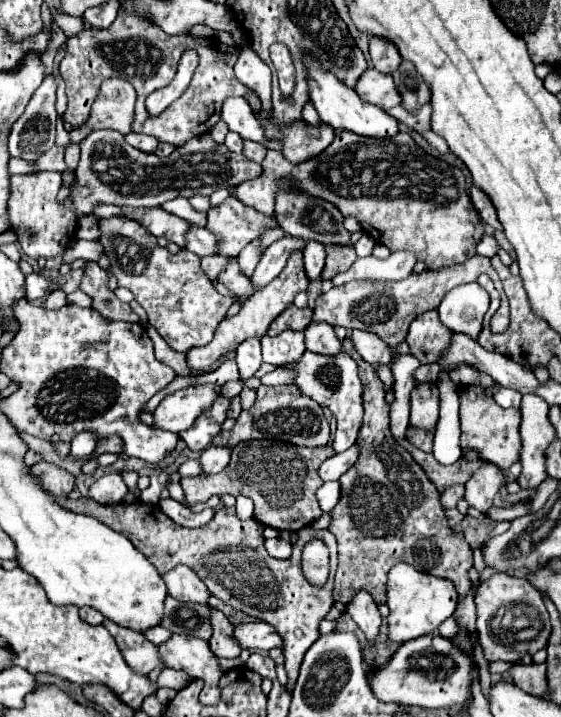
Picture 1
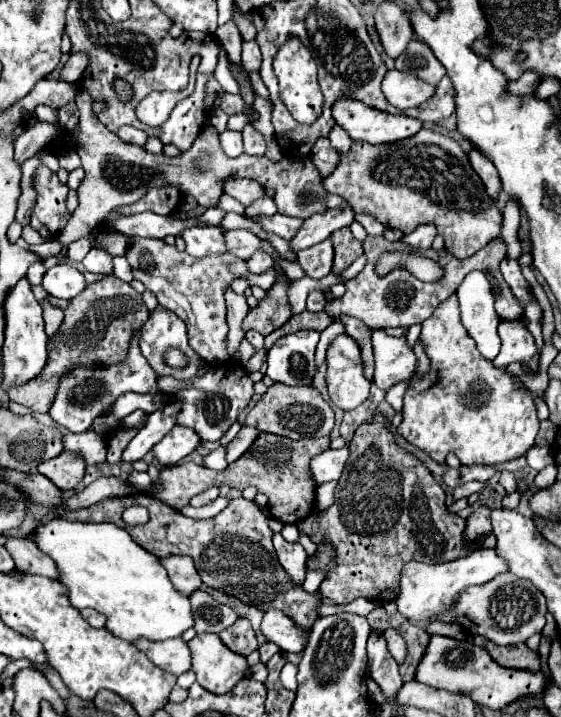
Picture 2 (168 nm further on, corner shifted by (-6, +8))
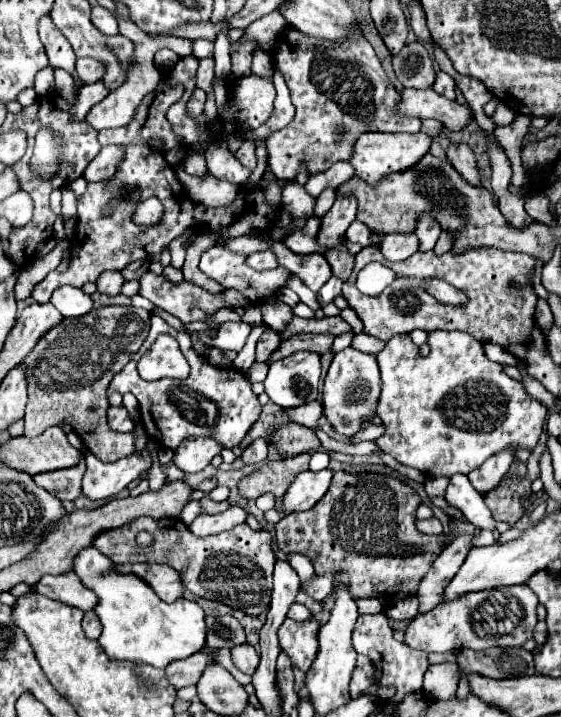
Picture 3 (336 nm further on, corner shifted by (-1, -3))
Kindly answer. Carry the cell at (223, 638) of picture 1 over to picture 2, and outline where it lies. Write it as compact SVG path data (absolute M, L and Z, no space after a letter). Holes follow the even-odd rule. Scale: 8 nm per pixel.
M246 618L236 620L236 624L232 624L232 628L226 628L224 632L220 632L220 640L232 652L236 652L240 656L248 656L250 652L254 652L258 648L256 634L254 634L254 630Z

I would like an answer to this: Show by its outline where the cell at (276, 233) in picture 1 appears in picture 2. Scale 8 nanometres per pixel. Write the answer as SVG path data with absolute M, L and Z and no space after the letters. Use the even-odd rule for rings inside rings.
M128 236L130 244L126 248L126 260L132 266L132 274L136 280L140 280L146 290L150 290L156 298L158 304L164 306L166 310L174 312L178 318L184 320L186 330L188 330L188 342L194 348L194 352L208 360L210 364L226 364L230 360L228 354L228 322L226 322L226 304L224 304L224 288L236 278L236 276L246 276L250 280L250 287L258 286L263 290L268 290L276 278L276 271L271 267L261 274L250 274L244 266L244 262L232 254L222 254L222 256L204 256L204 258L194 258L186 252L178 252L176 246L168 246L164 240L158 238L140 238L140 236Z

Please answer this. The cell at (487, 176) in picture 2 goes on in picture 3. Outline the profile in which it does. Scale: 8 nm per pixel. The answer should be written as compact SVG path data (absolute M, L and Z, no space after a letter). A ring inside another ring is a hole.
M451 143L445 153L447 153L449 161L453 163L453 167L455 167L471 185L477 185L477 187L483 185L483 173L481 173L481 169L477 167L475 155L473 155L473 151L469 149L469 145L465 145L465 143Z

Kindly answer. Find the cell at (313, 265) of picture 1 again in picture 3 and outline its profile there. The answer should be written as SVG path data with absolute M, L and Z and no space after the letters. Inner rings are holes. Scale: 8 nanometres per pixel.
M273 243L271 249L275 251L279 265L283 265L289 273L297 275L311 291L317 293L329 281L331 267L323 255L295 255L283 243Z

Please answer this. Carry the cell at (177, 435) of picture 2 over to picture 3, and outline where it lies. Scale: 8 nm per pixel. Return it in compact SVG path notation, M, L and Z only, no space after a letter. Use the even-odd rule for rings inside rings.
M187 437L175 451L173 463L185 473L197 473L205 469L221 451L223 445L211 437Z

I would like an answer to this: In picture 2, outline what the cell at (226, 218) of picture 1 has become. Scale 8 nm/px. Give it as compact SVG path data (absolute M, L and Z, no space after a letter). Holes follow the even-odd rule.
M280 212L272 214L272 216L266 216L266 214L256 214L256 216L250 216L264 232L270 232L270 234L276 234L284 240L290 240L296 230L300 228L302 220L300 218L292 218L292 216L284 216Z

